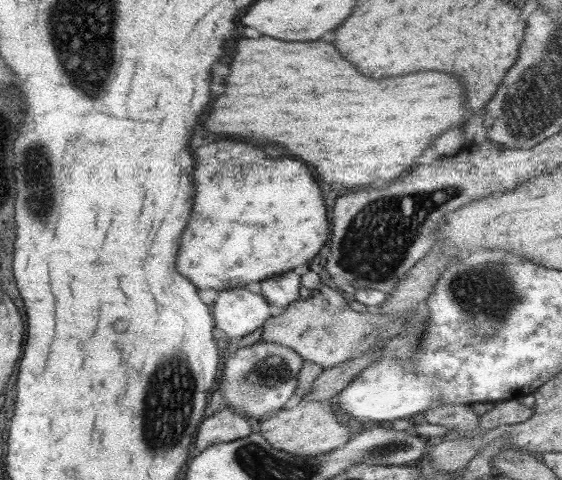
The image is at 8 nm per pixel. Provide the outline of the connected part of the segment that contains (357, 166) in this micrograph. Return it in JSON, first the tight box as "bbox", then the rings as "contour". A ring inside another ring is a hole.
{"bbox":[202,35,464,189],"contour":[[[262,35],[258,39],[240,39],[234,45],[224,97],[212,103],[210,115],[202,121],[202,127],[210,133],[262,137],[284,145],[296,159],[310,163],[322,181],[356,189],[386,185],[386,181],[392,181],[412,165],[432,143],[436,133],[461,127],[464,121],[464,89],[452,75],[418,71],[400,77],[368,79],[356,73],[330,43],[286,43]]]}

